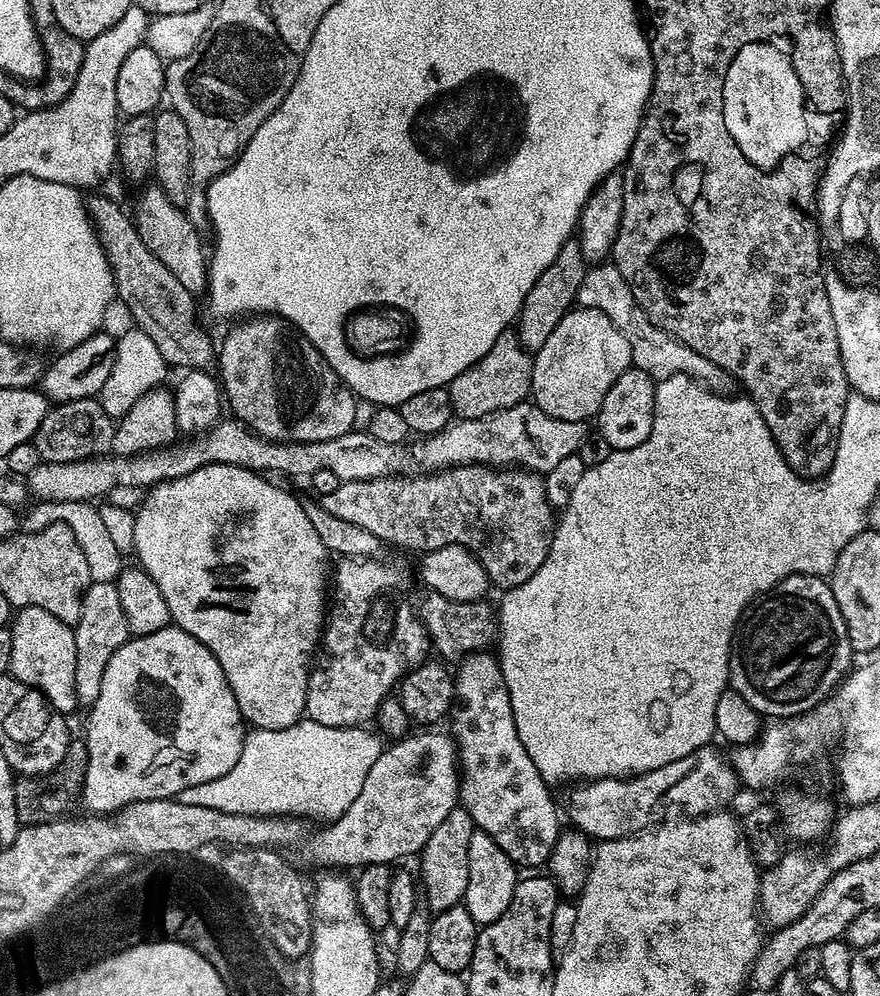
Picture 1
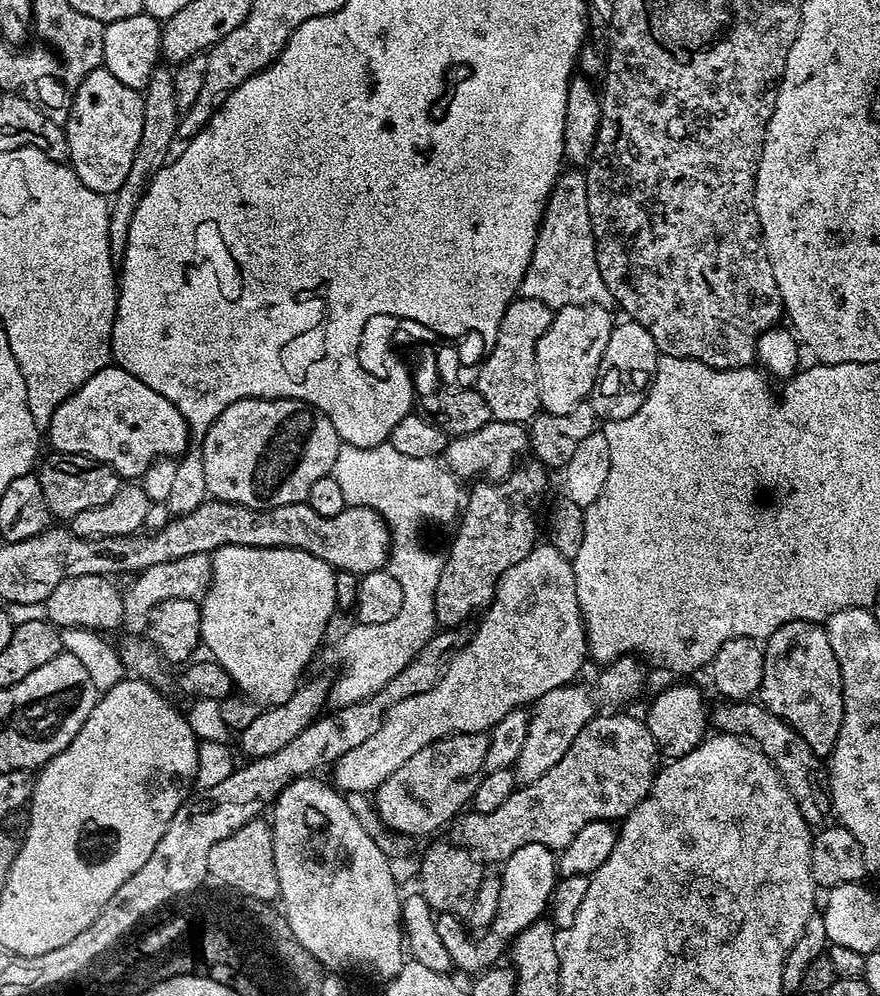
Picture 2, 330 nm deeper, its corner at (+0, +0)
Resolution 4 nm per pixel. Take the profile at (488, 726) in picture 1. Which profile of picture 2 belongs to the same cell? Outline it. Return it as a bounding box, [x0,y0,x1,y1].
[436,844,558,974]

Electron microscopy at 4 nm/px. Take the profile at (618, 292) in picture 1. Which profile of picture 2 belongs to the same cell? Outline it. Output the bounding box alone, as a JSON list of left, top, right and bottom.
[519,171,613,310]

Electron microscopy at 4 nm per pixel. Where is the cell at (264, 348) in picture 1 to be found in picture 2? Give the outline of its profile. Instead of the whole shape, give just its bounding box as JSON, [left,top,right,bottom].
[199,398,341,510]

